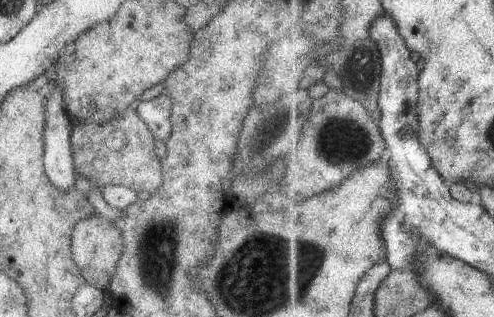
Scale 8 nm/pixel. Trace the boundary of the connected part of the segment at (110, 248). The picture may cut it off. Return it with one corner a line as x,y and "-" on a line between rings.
95,214
86,219
78,220
71,229
71,256
80,270
82,278
98,290
106,290
110,279
116,272
116,263
122,252
122,236
114,227
112,220

